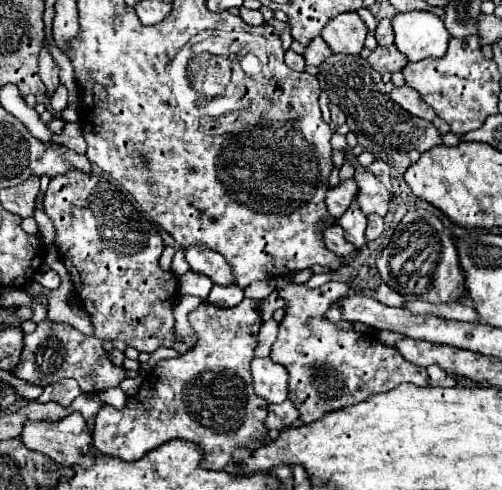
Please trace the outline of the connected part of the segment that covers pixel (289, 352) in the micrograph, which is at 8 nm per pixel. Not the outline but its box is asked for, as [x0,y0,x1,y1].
[270,276,430,424]

